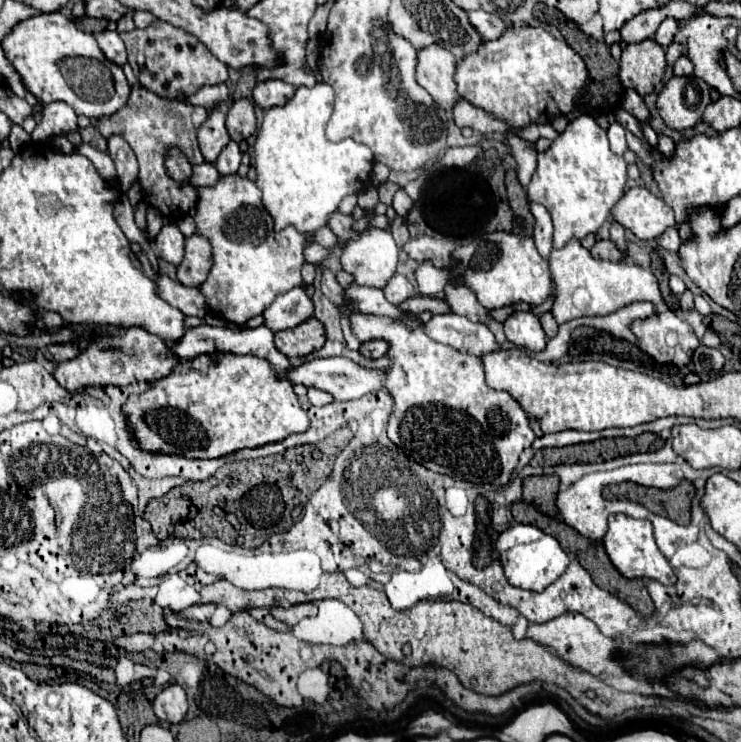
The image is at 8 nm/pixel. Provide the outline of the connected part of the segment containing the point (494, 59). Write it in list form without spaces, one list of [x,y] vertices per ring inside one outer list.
[[[526,25],[526,27],[508,29],[496,41],[484,41],[474,55],[468,55],[462,63],[458,63],[454,79],[458,83],[460,97],[464,97],[476,107],[482,107],[498,115],[500,119],[508,121],[514,127],[522,127],[530,123],[550,123],[554,115],[562,115],[574,109],[578,95],[586,87],[588,71],[580,55],[574,53],[564,39],[556,39],[552,33],[548,33],[542,27]]]

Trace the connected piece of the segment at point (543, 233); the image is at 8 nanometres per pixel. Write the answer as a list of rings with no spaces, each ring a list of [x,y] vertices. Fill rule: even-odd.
[[[530,201],[530,211],[536,219],[536,225],[534,225],[536,249],[544,257],[544,261],[548,261],[550,251],[552,251],[552,219],[550,219],[550,213],[540,203],[534,203],[534,201]]]

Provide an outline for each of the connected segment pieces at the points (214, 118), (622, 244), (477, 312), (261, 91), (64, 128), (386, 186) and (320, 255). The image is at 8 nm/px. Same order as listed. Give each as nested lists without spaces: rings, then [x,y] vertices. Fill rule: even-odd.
[[[218,103],[214,107],[214,111],[208,115],[208,119],[202,123],[202,127],[198,129],[198,143],[200,143],[200,151],[204,155],[206,163],[216,163],[220,151],[230,143],[228,131],[224,127],[224,117],[226,117],[228,105],[226,103]]]
[[[610,221],[610,239],[620,247],[620,251],[626,253],[626,239],[624,239],[624,227],[618,221]]]
[[[452,287],[452,291],[450,289],[446,291],[446,295],[448,295],[446,301],[448,301],[448,305],[452,307],[452,311],[456,315],[464,315],[470,321],[480,321],[480,323],[488,325],[490,331],[494,331],[498,343],[504,343],[506,341],[504,331],[502,331],[502,323],[496,323],[496,321],[492,321],[488,317],[488,309],[484,309],[476,301],[476,295],[470,289],[466,289],[466,287]]]
[[[268,79],[268,81],[260,81],[254,87],[254,101],[262,107],[262,109],[270,109],[274,105],[284,105],[288,99],[292,99],[296,87],[290,83],[284,83],[280,79]]]
[[[54,101],[42,105],[42,121],[36,125],[32,133],[32,141],[48,141],[54,135],[64,135],[70,131],[78,131],[78,115],[74,109],[62,101]]]
[[[390,181],[382,183],[382,185],[378,187],[380,201],[382,201],[382,203],[386,203],[386,205],[390,205],[390,203],[392,203],[392,197],[394,197],[394,193],[396,193],[398,189],[400,189],[400,187],[396,187],[396,185],[394,185],[394,183],[390,183]]]
[[[310,243],[308,247],[304,247],[304,257],[306,257],[306,261],[318,265],[318,263],[322,263],[322,261],[326,261],[330,257],[330,249],[326,249],[326,247],[318,245],[318,243]]]

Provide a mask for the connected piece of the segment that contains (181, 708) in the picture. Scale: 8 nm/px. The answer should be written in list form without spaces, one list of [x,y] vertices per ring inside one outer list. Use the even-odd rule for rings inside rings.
[[[170,685],[162,689],[154,699],[154,713],[160,721],[180,723],[188,711],[186,693],[180,685]]]

